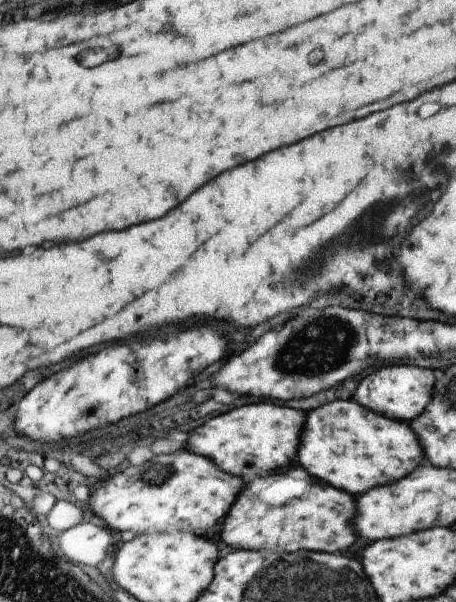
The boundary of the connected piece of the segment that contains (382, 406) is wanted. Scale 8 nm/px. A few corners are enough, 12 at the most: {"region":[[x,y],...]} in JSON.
{"region":[[385,365],[356,399],[390,419],[412,421],[430,403],[434,373]]}

